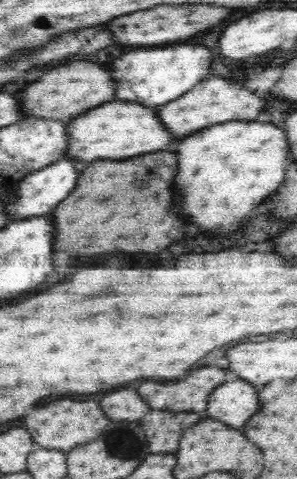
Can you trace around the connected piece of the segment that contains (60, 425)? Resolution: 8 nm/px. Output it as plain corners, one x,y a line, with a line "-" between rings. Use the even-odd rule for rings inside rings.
70,399
50,403
50,407
32,409
24,419
24,427
30,431
34,443
38,443
40,448
57,449
65,452
98,437
108,427
108,423
110,423
110,419
102,413
98,403
94,403
94,401
70,401

